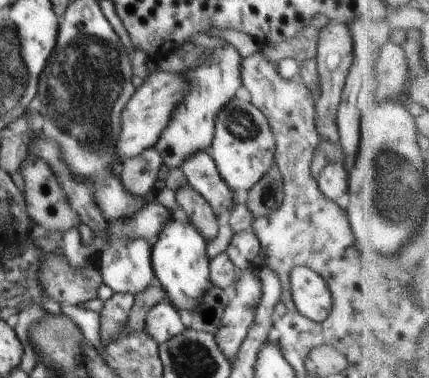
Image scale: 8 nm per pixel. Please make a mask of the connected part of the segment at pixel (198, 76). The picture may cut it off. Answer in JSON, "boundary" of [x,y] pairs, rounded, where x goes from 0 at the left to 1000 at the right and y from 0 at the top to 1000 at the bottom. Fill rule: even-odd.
{"boundary":[[[541,119],[506,124],[494,132],[490,161],[483,159],[457,185],[427,193],[445,228],[443,251],[408,286],[396,323],[359,386],[380,431],[396,447],[420,447],[424,431],[462,399],[483,402],[501,352],[501,317],[510,296],[548,257],[550,238],[566,225],[557,183],[566,156]]]}

